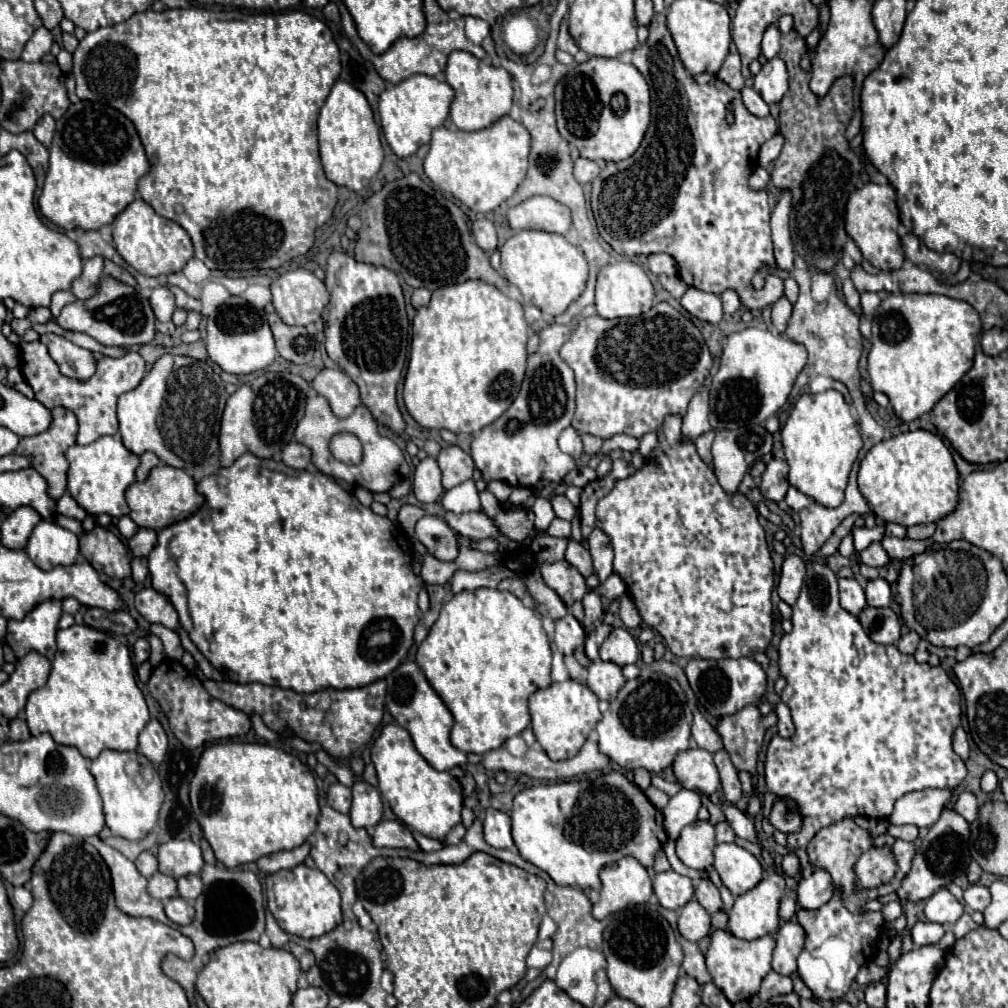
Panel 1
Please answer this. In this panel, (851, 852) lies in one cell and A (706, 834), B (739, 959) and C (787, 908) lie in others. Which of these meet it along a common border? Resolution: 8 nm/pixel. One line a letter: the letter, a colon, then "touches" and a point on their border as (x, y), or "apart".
A: apart
B: apart
C: apart

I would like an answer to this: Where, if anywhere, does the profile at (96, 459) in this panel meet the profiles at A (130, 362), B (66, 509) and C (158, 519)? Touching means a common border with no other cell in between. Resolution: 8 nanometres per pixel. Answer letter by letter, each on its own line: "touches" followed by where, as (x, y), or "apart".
A: touches (96, 439)
B: touches (77, 502)
C: touches (125, 498)

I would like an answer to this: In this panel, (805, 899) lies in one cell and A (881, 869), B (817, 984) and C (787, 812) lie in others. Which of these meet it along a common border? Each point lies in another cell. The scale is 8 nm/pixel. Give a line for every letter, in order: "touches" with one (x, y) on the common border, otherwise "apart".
A: apart
B: touches (818, 907)
C: apart

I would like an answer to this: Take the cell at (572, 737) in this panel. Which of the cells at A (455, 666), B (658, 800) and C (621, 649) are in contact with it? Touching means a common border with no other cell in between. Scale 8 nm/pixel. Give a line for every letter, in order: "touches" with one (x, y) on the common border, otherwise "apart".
A: touches (528, 701)
B: apart
C: apart

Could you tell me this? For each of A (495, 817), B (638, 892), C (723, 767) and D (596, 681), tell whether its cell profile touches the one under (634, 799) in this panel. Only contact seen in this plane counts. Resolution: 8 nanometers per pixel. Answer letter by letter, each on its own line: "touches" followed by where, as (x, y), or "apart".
A: touches (510, 832)
B: touches (615, 862)
C: apart
D: apart

